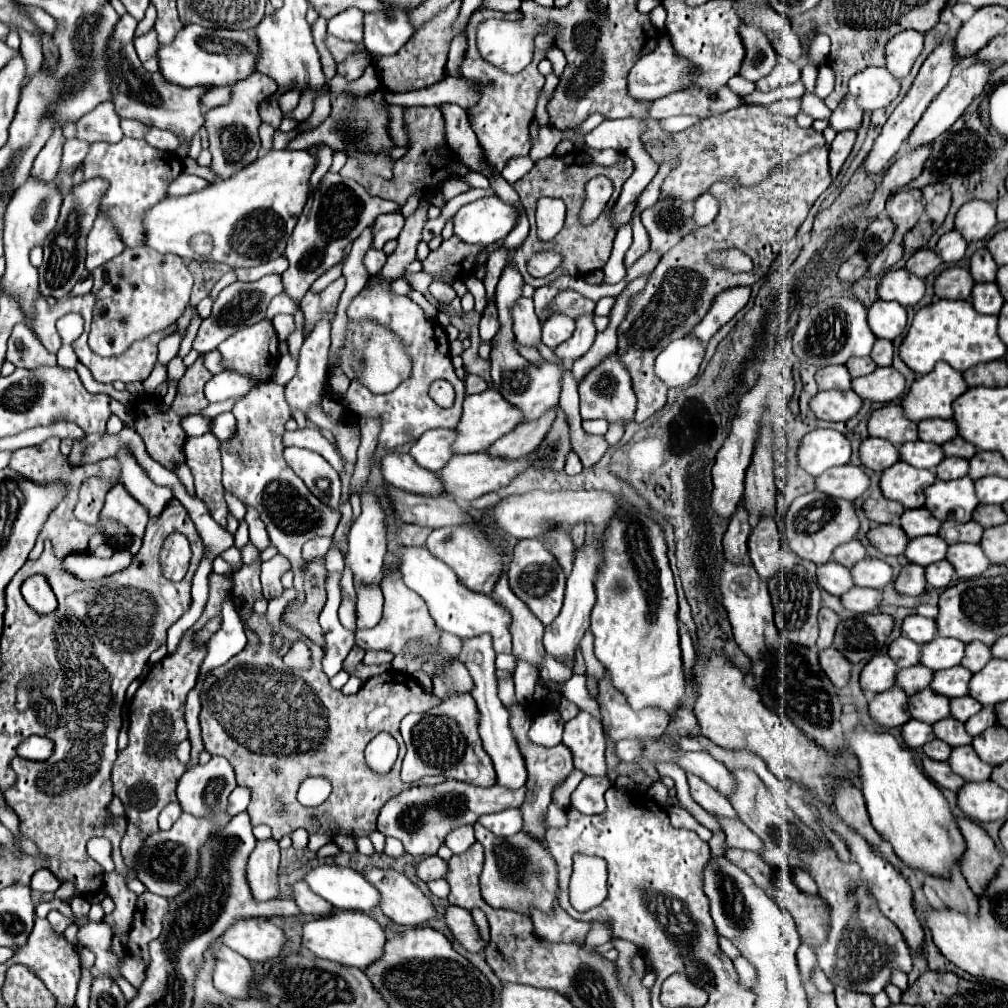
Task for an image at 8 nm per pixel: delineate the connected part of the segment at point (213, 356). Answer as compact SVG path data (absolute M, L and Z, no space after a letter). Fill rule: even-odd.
M212 351L212 353L204 355L204 363L206 363L206 367L208 367L210 373L220 373L224 369L222 367L222 357L220 357L218 351Z

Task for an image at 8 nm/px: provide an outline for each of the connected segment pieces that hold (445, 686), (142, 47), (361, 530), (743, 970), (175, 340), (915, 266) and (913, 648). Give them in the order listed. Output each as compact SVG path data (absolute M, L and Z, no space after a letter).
M452 661L446 667L446 673L442 673L434 679L434 695L438 695L438 697L444 697L446 691L450 691L450 689L454 689L458 693L470 693L472 687L474 687L474 681L470 679L468 669L460 661Z
M150 29L148 33L136 37L136 39L134 39L134 45L136 45L136 53L138 53L142 65L144 65L150 73L158 71L158 57L156 57L156 51L158 51L160 43L158 43L158 39L156 39L156 31Z
M362 493L362 515L354 521L350 533L348 533L348 565L354 573L354 581L362 583L378 583L382 579L382 561L386 555L386 521L384 521L384 509L380 505L380 499L374 493Z
M736 957L734 959L734 969L738 973L738 983L742 983L742 987L752 987L754 985L754 967L746 959Z
M176 333L164 337L164 339L158 343L158 361L160 361L160 363L168 363L172 357L176 357L176 355L178 355L180 341L182 341L182 335L176 335Z
M920 249L920 251L916 251L908 261L906 261L906 269L910 271L910 273L914 273L916 277L928 277L938 265L940 265L942 261L938 259L938 255L934 253L934 251L930 251L930 249Z
M898 637L888 645L888 655L894 659L894 663L902 667L912 667L920 663L920 651L922 647L918 643L912 643L906 637Z

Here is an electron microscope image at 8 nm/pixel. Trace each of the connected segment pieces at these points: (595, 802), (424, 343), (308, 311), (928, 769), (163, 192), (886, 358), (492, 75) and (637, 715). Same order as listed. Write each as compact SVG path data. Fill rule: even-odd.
M584 777L572 793L572 807L576 807L580 813L586 815L596 815L606 811L604 793L610 787L612 783L606 777Z
M418 207L410 217L406 217L406 225L398 237L398 247L396 251L387 257L384 267L377 274L380 281L377 281L372 289L358 293L350 307L348 307L348 319L350 321L376 321L378 325L388 327L390 331L394 331L404 347L406 353L412 359L412 373L406 381L402 381L392 393L388 395L374 395L372 391L368 391L364 385L358 385L358 381L350 383L350 389L346 391L346 395L342 397L342 403L346 407L350 407L360 419L362 417L372 417L380 421L380 433L378 433L378 445L384 449L396 449L402 447L410 441L420 439L420 435L428 429L438 429L438 427L446 427L446 429L454 429L462 417L462 401L464 401L464 383L456 377L454 367L452 367L452 359L450 359L450 343L446 337L444 327L440 327L436 321L430 321L424 313L424 309L410 301L406 295L394 295L390 291L391 284L406 273L406 267L416 259L416 247L422 241L422 229L428 221L426 215L426 207ZM436 379L446 379L454 385L456 389L456 403L450 409L442 409L438 407L432 397L428 395L428 387L432 381Z
M344 277L332 281L324 291L320 293L314 293L314 291L308 291L304 295L304 299L300 301L300 307L304 311L304 317L306 317L306 327L314 327L320 319L328 319L332 321L334 315L328 315L336 309L338 305L338 299L340 299L340 293L344 291Z
M924 757L922 759L922 767L924 767L924 773L936 781L940 787L946 787L950 791L958 791L962 785L964 785L964 779L958 777L948 763L942 763L942 761L934 761L930 757Z
M124 137L118 143L92 143L88 157L84 159L84 179L102 177L110 181L110 189L104 195L100 203L100 211L108 213L124 241L126 247L138 247L144 245L144 213L154 203L166 199L168 185L172 179L176 179L182 173L182 163L178 163L174 153L158 151L150 147L142 139L130 139ZM162 155L162 157L160 157Z
M876 339L872 353L870 353L872 361L880 367L888 367L892 365L892 343L888 339Z
M482 9L482 11L474 13L474 17L468 23L468 51L466 51L466 59L464 59L462 67L460 67L462 77L470 77L470 79L476 79L480 83L482 97L480 97L478 105L468 109L468 111L472 115L472 129L474 129L476 137L478 137L478 141L480 141L484 153L486 153L486 159L498 171L502 171L502 167L506 165L506 161L510 157L528 155L528 151L530 151L530 133L528 133L528 127L530 127L530 123L534 119L534 109L536 109L538 93L540 93L540 89L544 85L544 75L540 75L536 67L538 67L538 63L542 59L546 59L546 51L554 45L554 36L558 33L558 26L555 23L548 24L546 33L538 34L534 38L534 59L532 59L532 63L526 69L522 69L520 73L508 75L506 71L486 63L480 57L478 47L476 47L476 27L482 21L492 19L492 17L517 20L519 15L515 13L511 13L511 17L509 17L508 13L490 9Z
M604 673L600 681L598 705L604 729L612 741L656 739L670 723L670 715L658 707L646 707L634 711L628 705L626 697L612 687L608 673Z

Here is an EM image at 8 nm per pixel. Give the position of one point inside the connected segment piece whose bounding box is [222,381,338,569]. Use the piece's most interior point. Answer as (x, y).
(253, 469)

